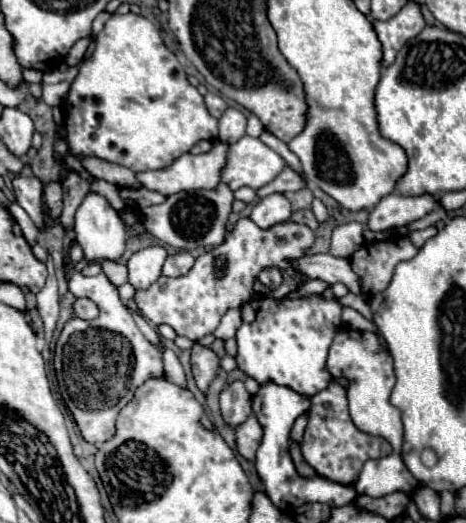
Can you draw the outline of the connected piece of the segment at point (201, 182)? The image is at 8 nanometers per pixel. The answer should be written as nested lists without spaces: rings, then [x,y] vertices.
[[[216,142],[214,148],[206,154],[182,154],[172,166],[162,168],[162,170],[152,170],[152,172],[138,172],[136,178],[146,190],[156,190],[164,196],[172,196],[178,192],[188,192],[188,190],[210,190],[220,184],[220,170],[226,162],[226,144]]]

